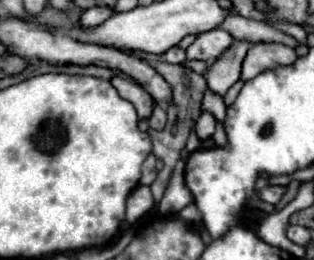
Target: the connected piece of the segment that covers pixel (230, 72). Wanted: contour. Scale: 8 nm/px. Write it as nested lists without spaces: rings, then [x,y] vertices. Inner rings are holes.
[[[236,40],[230,48],[224,50],[224,54],[220,58],[216,58],[210,64],[208,70],[208,88],[220,96],[226,94],[226,90],[240,80],[240,68],[242,68],[242,60],[246,56],[250,48],[250,42],[246,40]]]

